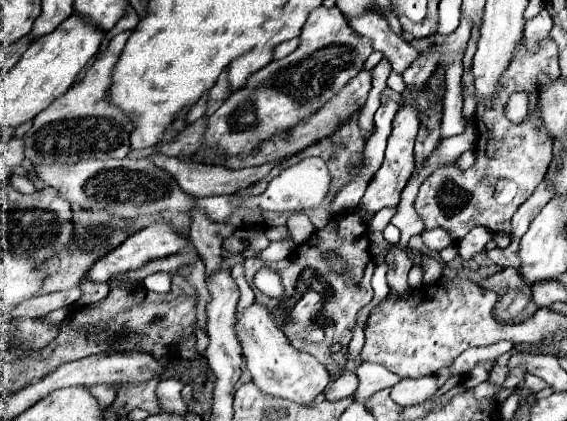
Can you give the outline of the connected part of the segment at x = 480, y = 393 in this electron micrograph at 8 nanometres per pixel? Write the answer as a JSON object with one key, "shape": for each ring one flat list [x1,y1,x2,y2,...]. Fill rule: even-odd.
{"shape":[[488,381,480,383,473,391,475,398,478,400,494,397,496,394,496,388,488,383]]}

